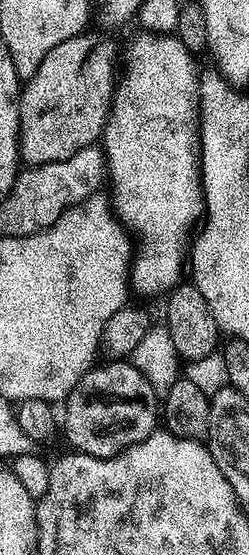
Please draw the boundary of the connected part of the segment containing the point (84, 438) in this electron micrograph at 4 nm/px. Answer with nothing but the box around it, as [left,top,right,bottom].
[62,360,158,458]

